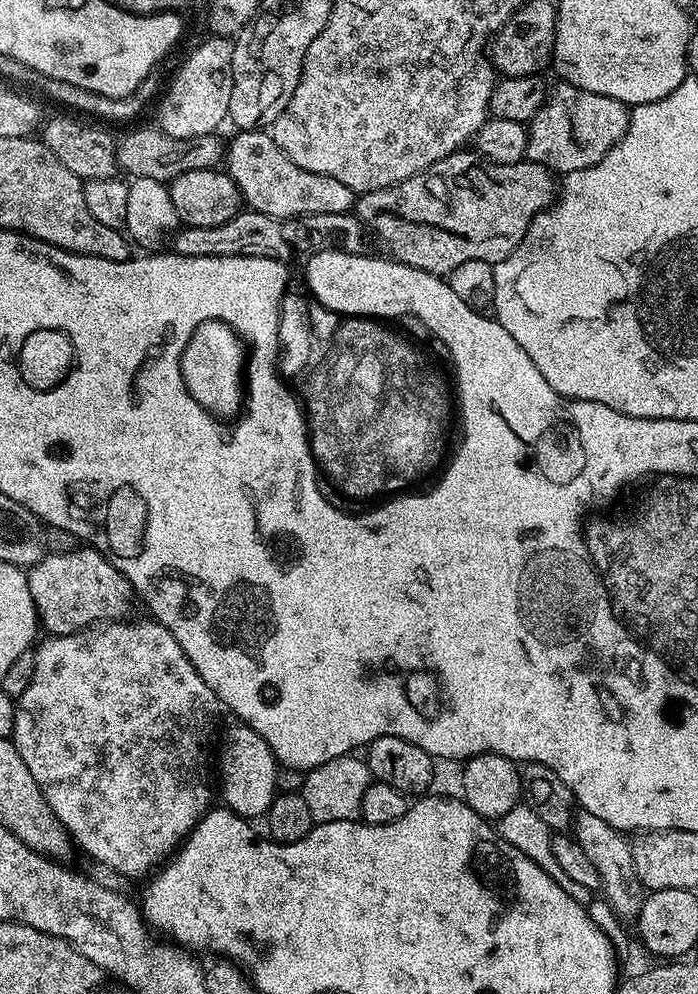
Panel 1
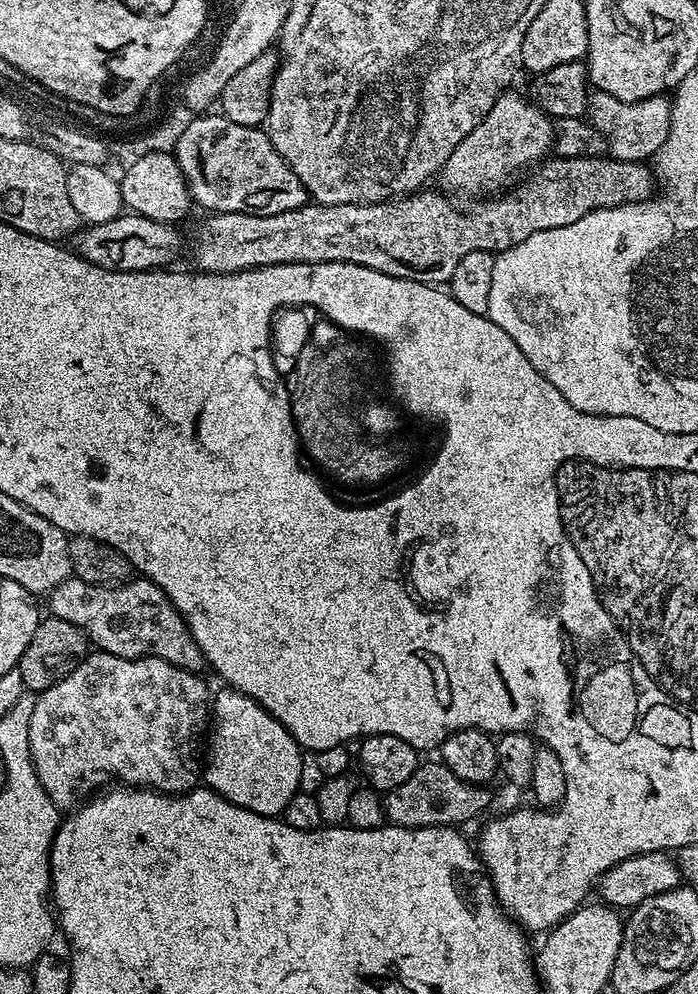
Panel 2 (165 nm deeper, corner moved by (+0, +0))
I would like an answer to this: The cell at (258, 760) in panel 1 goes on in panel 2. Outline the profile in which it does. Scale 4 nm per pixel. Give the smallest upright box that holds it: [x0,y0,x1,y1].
[202,686,302,817]

